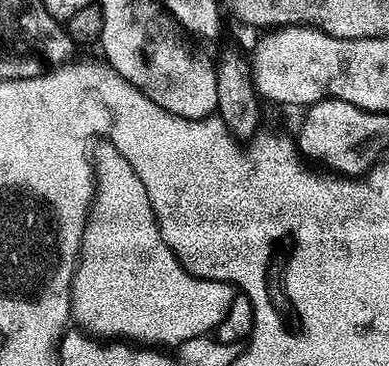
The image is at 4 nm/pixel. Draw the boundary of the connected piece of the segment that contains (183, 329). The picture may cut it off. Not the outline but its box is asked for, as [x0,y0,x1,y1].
[71,138,237,348]

